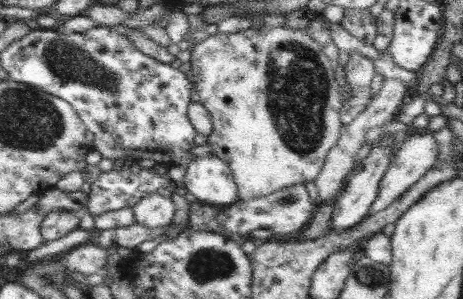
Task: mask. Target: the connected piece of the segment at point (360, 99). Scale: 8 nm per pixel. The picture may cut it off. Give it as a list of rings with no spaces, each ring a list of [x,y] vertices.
[[[347,53],[341,62],[346,72],[346,80],[351,89],[351,102],[342,100],[342,107],[338,112],[338,119],[342,124],[348,124],[355,119],[360,111],[368,104],[370,98],[370,81],[376,74],[371,59],[360,53]]]

